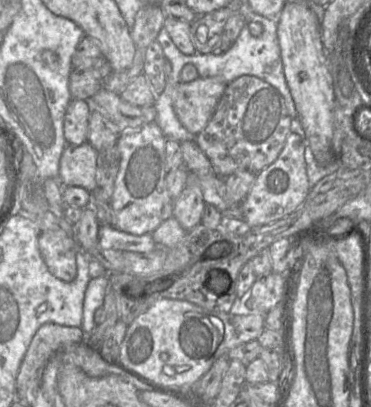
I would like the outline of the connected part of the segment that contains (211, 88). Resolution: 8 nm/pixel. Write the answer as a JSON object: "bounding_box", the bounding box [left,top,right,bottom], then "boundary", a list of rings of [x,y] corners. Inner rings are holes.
{"bounding_box":[173,77,227,135],"boundary":[[[199,77],[175,87],[173,109],[187,131],[197,135],[206,127],[227,84],[219,77]]]}

